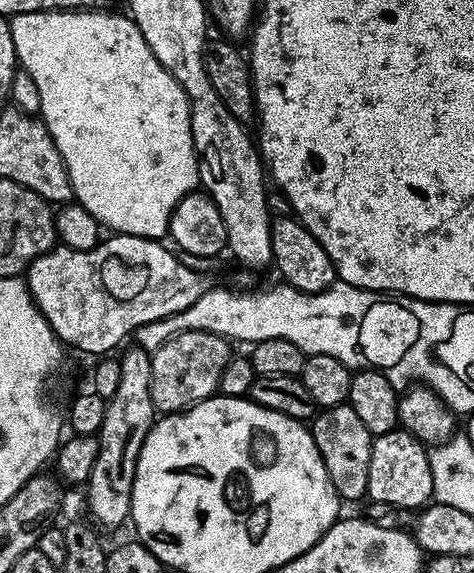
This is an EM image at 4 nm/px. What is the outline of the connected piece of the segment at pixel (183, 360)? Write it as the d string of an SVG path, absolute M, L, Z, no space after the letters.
M185 330L173 334L160 349L150 355L152 360L152 404L159 415L176 414L203 398L215 397L218 381L232 357L231 343L225 338L203 330Z

